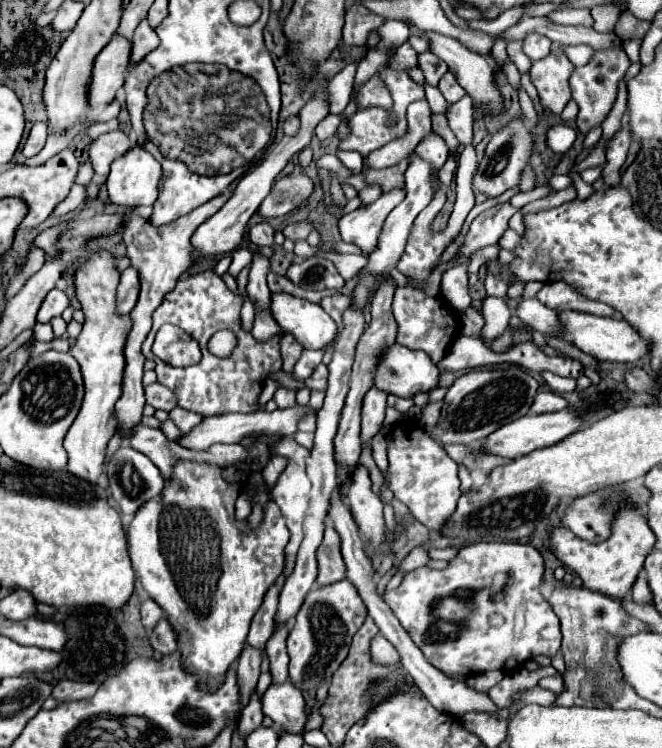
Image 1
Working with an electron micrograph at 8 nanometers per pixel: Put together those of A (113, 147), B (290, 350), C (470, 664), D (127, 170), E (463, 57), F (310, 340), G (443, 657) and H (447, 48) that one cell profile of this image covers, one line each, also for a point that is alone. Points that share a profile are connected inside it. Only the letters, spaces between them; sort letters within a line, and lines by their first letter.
A
B
C G
D
E H
F

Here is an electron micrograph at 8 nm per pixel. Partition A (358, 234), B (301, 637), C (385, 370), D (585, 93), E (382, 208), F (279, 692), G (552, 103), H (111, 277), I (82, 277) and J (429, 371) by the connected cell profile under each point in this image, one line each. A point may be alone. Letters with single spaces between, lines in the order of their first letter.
A E
B
C J
D
F
G
H I

